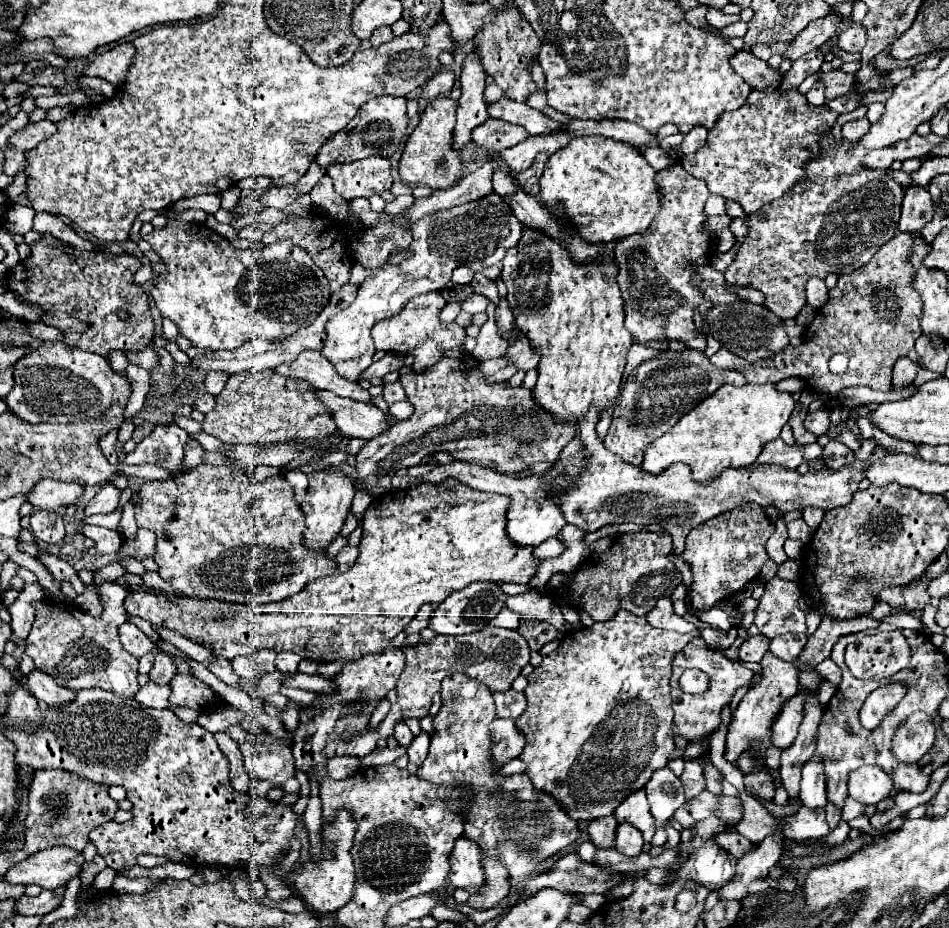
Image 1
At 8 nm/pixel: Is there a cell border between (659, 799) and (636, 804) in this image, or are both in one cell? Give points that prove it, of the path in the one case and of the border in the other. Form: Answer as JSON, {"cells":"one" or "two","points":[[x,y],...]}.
{"cells":"two","points":[[644,789],[649,802],[652,818],[654,818],[655,820],[655,826]]}

